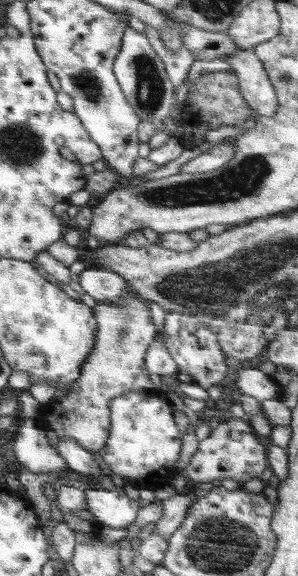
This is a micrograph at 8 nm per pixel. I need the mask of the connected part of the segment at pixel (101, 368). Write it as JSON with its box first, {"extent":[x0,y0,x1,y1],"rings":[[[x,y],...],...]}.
{"extent":[35,294,157,452],"rings":[[[132,294],[132,297],[122,299],[118,305],[116,303],[98,303],[93,308],[94,318],[97,322],[97,335],[90,355],[86,356],[86,361],[81,365],[81,375],[70,384],[67,393],[61,393],[56,398],[52,398],[44,406],[43,411],[39,411],[35,420],[44,429],[52,429],[59,437],[71,437],[75,439],[82,448],[90,452],[99,452],[108,443],[109,433],[112,431],[112,413],[110,409],[111,401],[126,393],[127,391],[156,391],[152,384],[149,372],[145,366],[146,352],[149,345],[157,335],[157,329],[152,321],[149,309],[149,301]]]}

